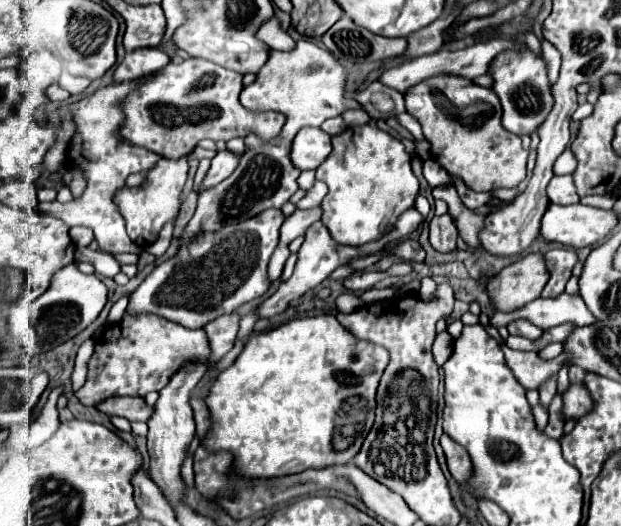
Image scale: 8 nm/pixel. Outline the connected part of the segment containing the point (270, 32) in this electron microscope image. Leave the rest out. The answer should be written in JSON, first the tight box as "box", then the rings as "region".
{"box":[256,17,294,51],"region":[[[270,17],[256,33],[260,41],[264,41],[270,49],[280,49],[280,51],[290,51],[294,49],[294,39],[280,27],[280,21],[276,17]]]}

